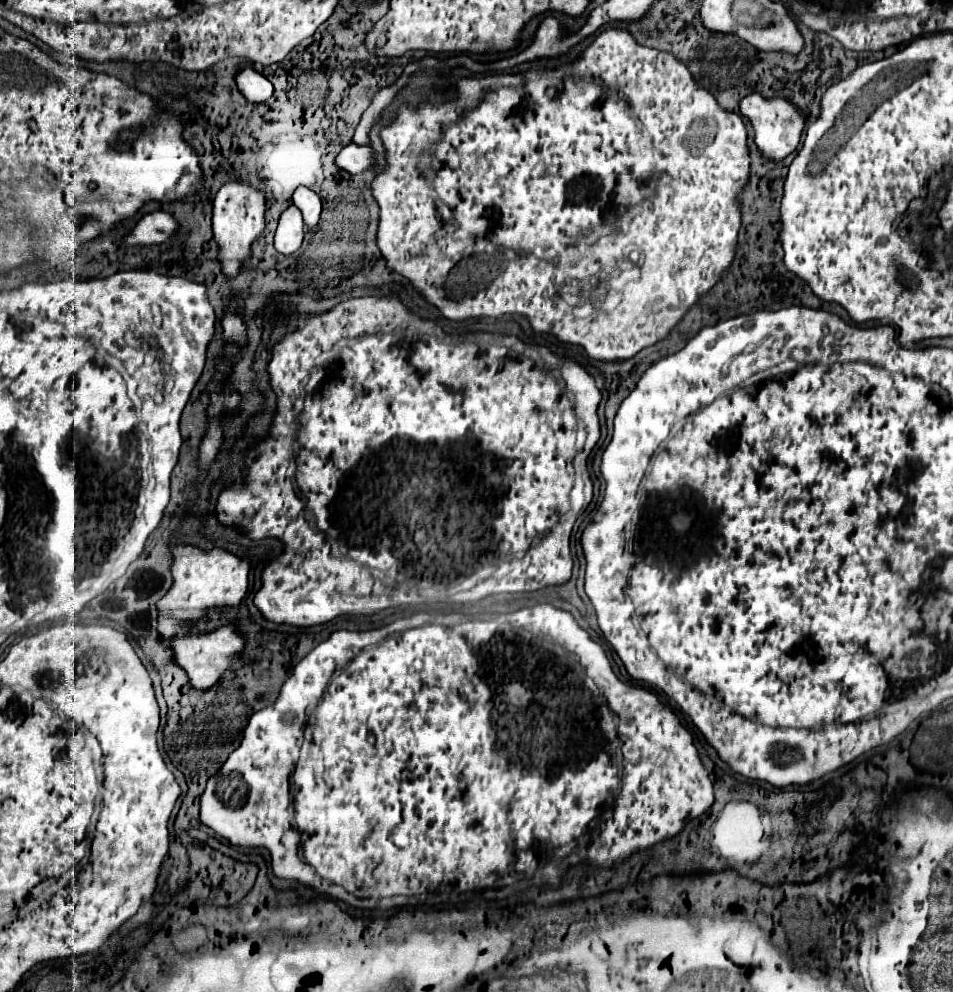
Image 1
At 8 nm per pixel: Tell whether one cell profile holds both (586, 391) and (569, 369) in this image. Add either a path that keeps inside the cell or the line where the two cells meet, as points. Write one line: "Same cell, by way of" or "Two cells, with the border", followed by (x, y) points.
Same cell, by way of (577, 380)

